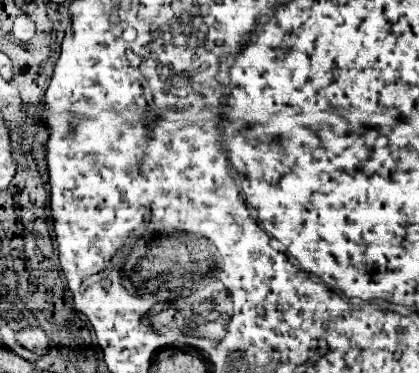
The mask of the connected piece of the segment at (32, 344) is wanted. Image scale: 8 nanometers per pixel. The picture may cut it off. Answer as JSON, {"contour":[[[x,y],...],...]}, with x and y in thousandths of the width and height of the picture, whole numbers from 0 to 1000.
{"contour":[[[62,874],[62,879],[43,885],[43,890],[38,890],[38,912],[43,912],[48,928],[57,928],[62,938],[86,944],[86,949],[95,949],[95,954],[110,949],[110,938],[115,938],[115,928],[119,928],[105,885],[91,879],[91,874]]]}

